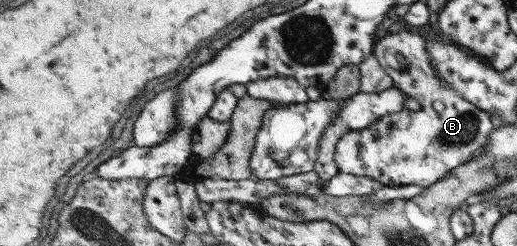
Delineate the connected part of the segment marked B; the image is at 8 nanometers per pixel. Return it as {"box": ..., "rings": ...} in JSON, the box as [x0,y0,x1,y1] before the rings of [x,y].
{"box":[334,30,494,189],"rings":[[[408,30],[381,34],[375,57],[393,78],[394,86],[421,105],[419,111],[400,111],[366,128],[345,134],[334,153],[341,173],[367,176],[388,187],[418,185],[425,189],[450,175],[453,169],[483,150],[494,130],[486,110],[468,102],[437,76],[425,37]]]}

